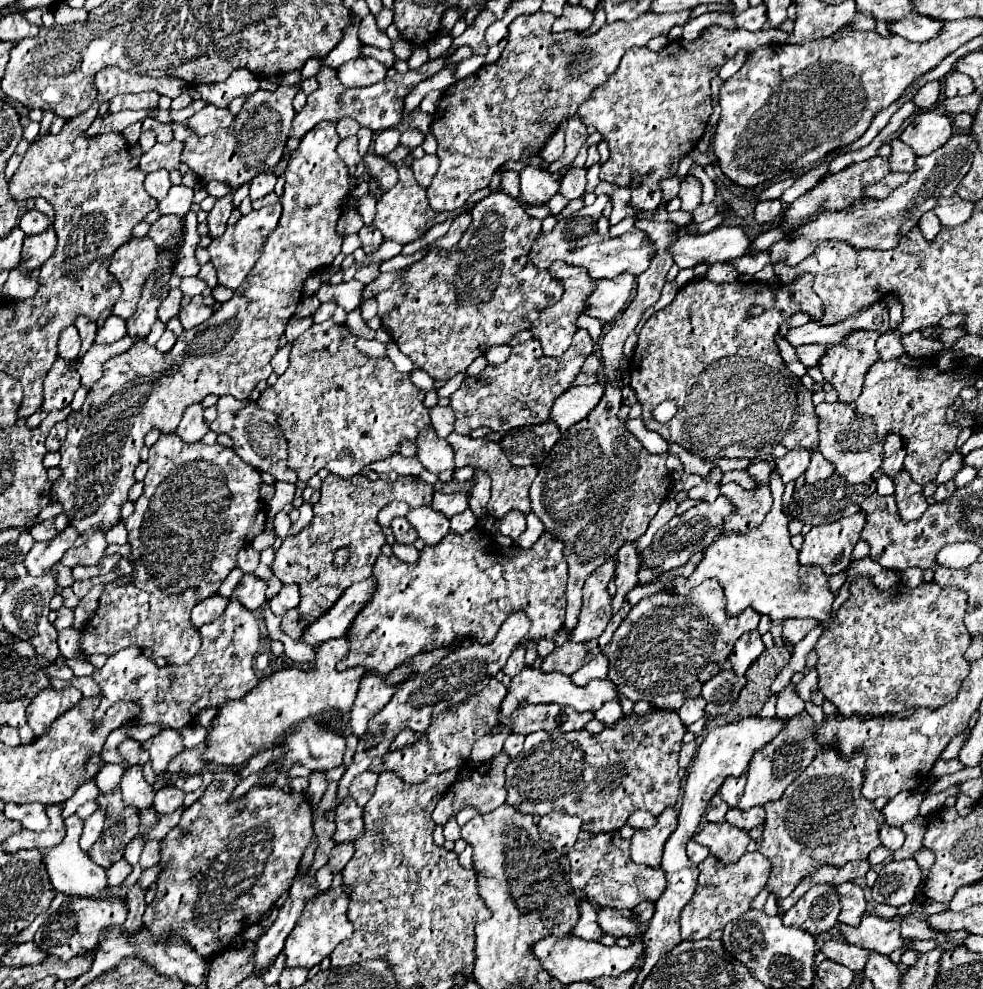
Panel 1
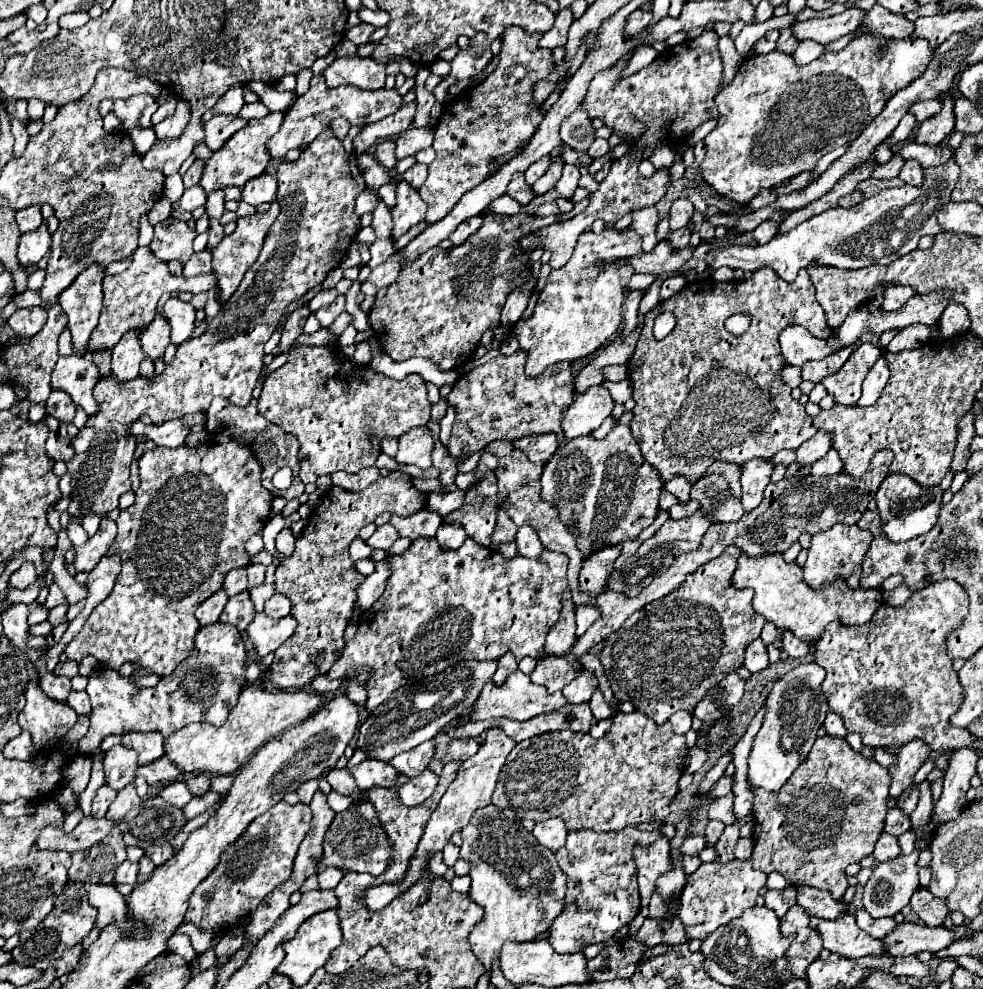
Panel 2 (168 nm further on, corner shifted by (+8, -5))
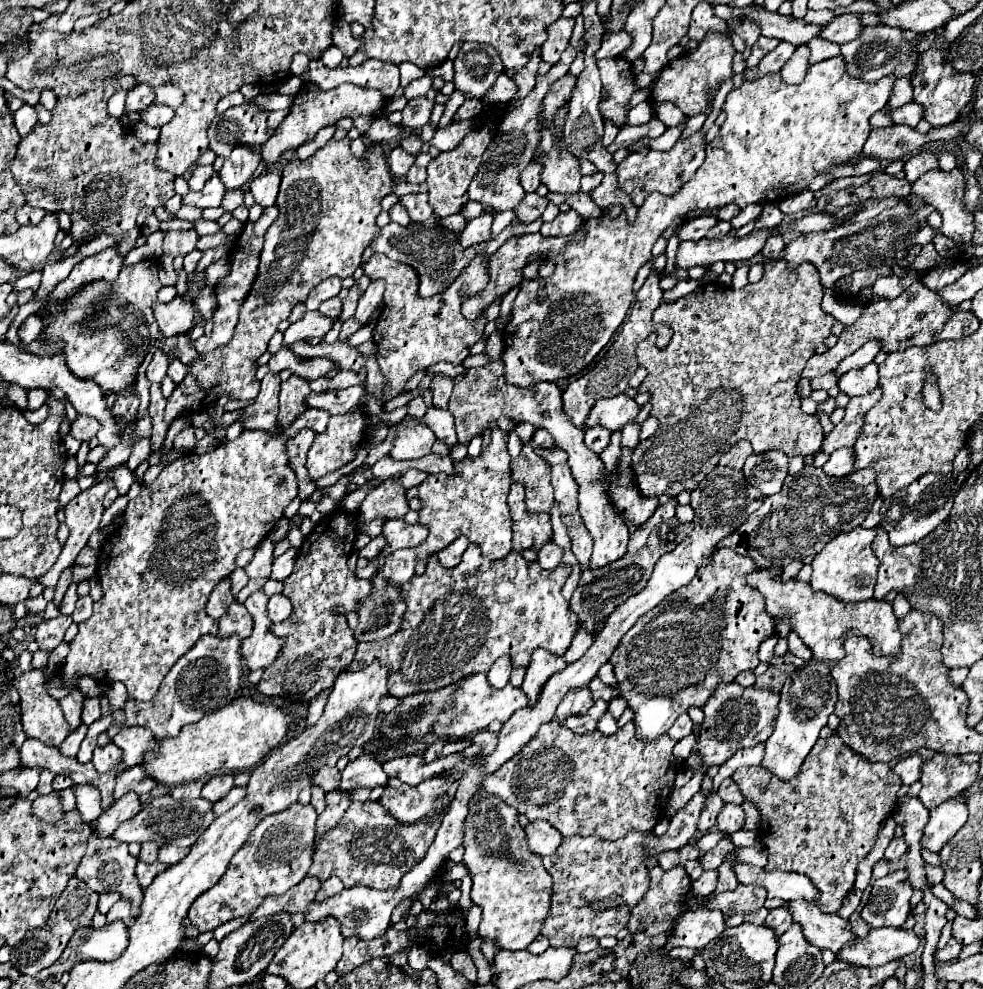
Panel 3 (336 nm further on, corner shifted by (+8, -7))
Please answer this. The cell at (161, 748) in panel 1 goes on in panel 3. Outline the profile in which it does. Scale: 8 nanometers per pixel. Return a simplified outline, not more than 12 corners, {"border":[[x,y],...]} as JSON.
{"border":[[124,726],[112,742],[126,766],[138,766],[146,752],[158,752],[152,732]]}

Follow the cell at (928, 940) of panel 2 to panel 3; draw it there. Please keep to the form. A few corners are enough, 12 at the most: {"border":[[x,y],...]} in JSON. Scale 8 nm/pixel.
{"border":[[904,928],[870,930],[836,958],[882,966],[914,954],[920,938]]}

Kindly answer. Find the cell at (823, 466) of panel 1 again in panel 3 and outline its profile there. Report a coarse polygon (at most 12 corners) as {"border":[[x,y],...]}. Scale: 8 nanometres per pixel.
{"border":[[840,448],[822,470],[830,476],[854,472],[854,452]]}

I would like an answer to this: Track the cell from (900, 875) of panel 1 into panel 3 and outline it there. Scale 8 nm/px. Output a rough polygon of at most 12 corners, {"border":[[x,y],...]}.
{"border":[[908,870],[874,880],[860,916],[900,928],[910,914]]}

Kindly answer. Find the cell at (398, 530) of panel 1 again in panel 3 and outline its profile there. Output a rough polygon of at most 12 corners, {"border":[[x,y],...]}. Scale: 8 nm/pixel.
{"border":[[380,534],[372,538],[358,556],[376,560],[386,546],[386,538]]}

